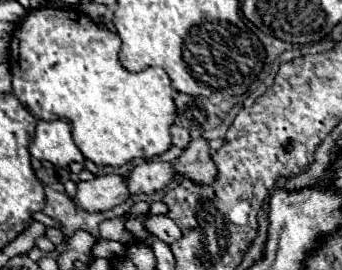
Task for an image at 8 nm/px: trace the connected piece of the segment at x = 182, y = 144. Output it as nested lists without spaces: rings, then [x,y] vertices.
[[[173,125],[173,127],[171,127],[171,137],[173,137],[173,145],[179,147],[179,149],[187,149],[189,143],[191,143],[189,131],[183,129],[181,125]]]

